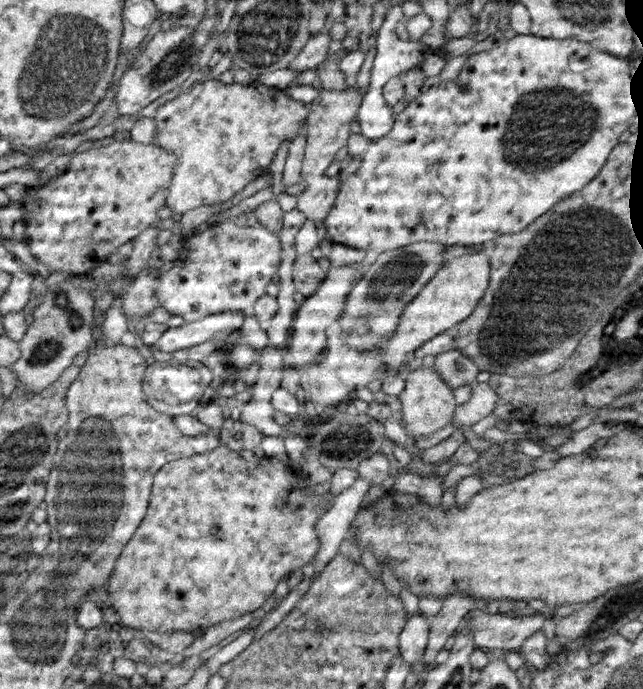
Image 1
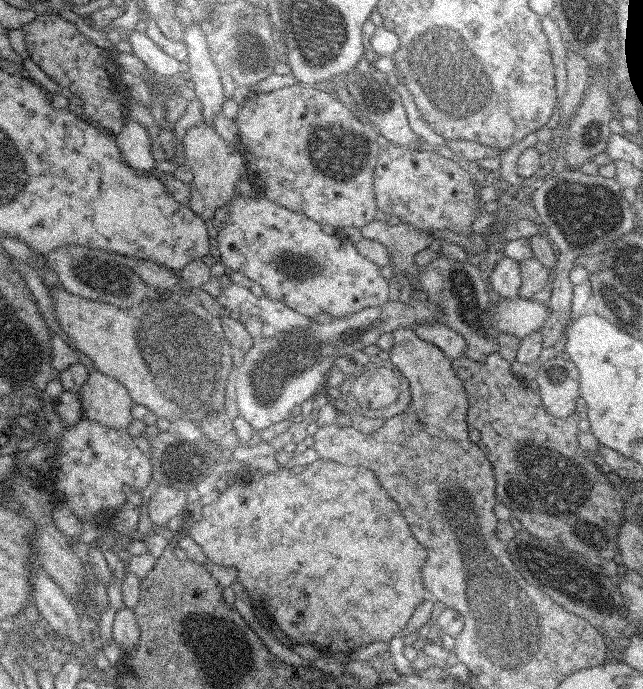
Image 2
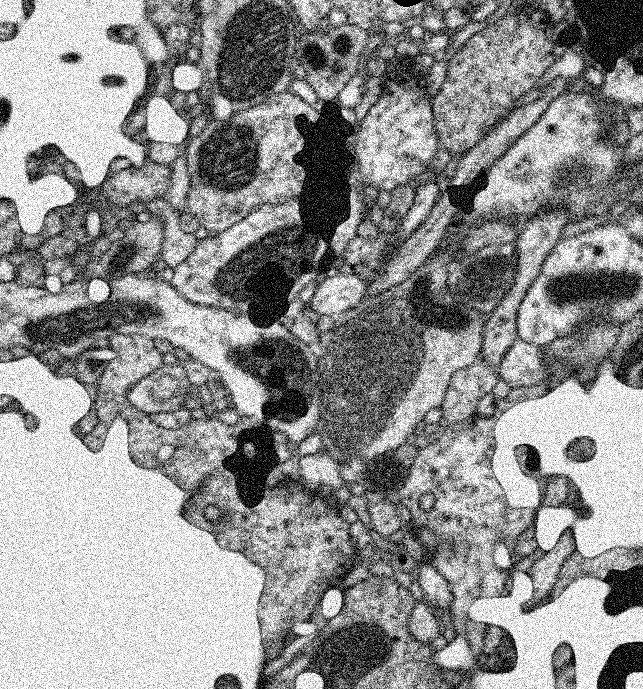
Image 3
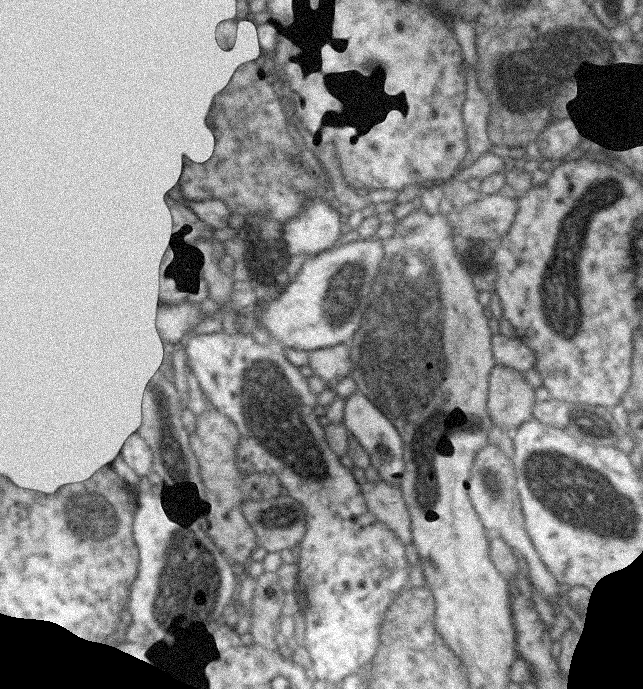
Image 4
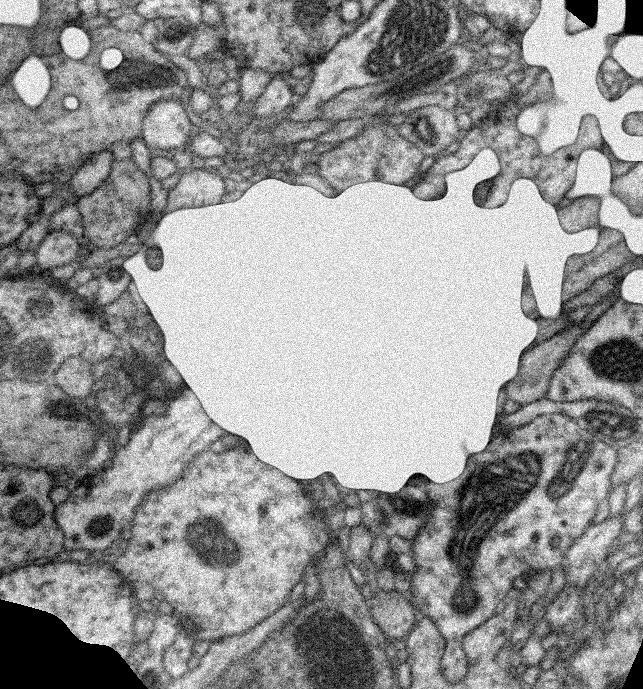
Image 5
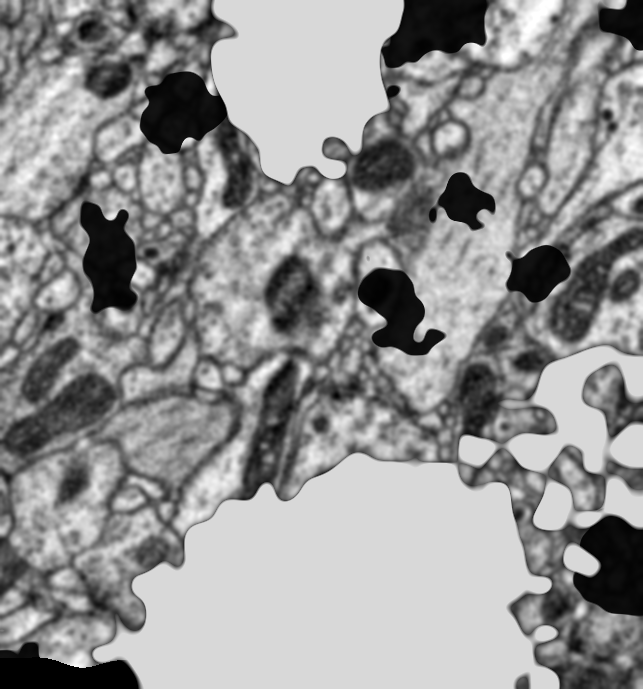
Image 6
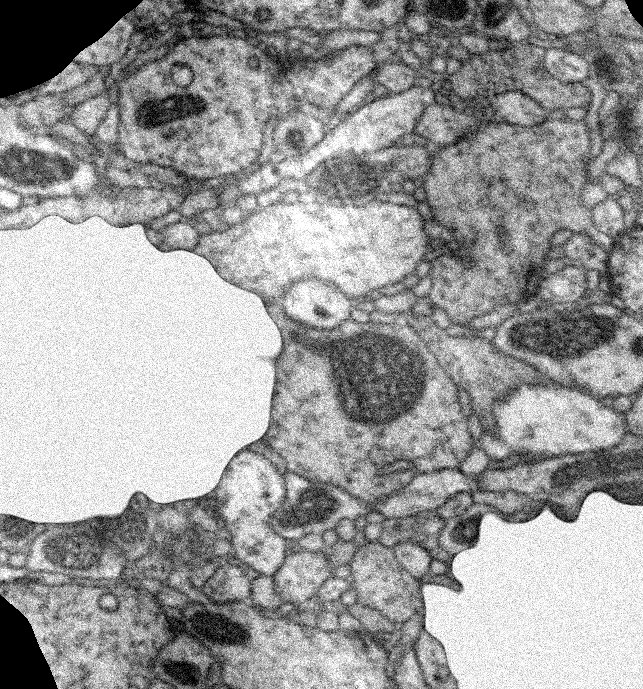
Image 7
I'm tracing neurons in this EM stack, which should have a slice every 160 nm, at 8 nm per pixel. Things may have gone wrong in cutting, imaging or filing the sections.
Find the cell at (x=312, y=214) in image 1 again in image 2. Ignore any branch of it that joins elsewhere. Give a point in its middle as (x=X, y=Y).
(x=217, y=165)

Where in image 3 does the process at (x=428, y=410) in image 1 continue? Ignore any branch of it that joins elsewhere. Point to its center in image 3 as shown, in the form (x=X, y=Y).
(x=466, y=387)

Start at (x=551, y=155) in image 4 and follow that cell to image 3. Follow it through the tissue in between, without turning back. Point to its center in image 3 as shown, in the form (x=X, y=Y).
(x=423, y=623)

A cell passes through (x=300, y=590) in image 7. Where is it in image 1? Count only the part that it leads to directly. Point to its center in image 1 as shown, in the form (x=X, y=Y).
(x=100, y=483)

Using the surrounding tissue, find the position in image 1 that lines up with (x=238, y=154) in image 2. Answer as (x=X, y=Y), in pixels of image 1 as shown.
(x=283, y=140)

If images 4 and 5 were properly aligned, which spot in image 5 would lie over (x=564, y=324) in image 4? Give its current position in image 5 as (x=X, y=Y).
(x=510, y=478)

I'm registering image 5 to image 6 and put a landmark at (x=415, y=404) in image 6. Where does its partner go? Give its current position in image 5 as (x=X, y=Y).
(x=319, y=502)

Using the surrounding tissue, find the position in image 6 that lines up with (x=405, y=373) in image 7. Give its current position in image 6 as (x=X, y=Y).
(x=287, y=342)

